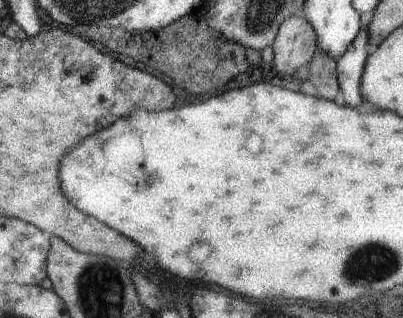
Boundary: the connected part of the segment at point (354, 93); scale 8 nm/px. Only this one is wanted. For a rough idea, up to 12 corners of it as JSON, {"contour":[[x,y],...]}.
{"contour":[[364,27],[336,64],[347,105],[365,108],[361,77],[370,43]]}

